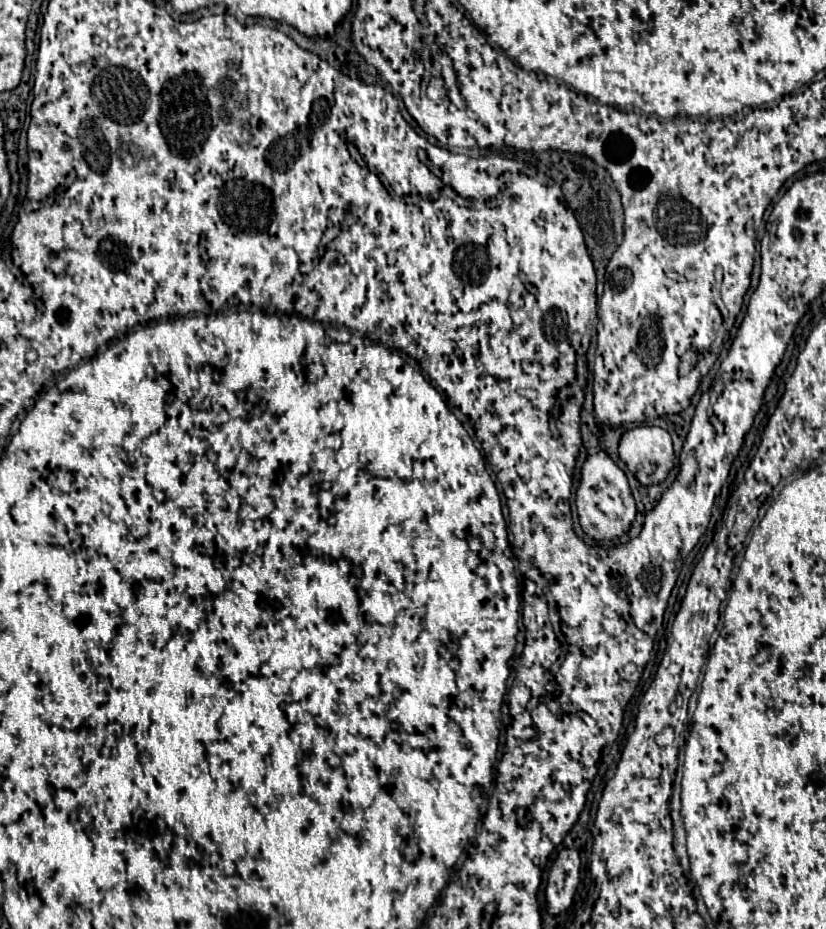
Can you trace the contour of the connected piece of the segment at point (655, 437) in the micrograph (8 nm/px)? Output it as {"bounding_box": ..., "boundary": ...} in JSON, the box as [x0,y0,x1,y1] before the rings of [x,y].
{"bounding_box":[620,426,674,484],"boundary":[[[640,426],[622,434],[620,458],[640,484],[662,482],[674,466],[672,438],[664,428]]]}

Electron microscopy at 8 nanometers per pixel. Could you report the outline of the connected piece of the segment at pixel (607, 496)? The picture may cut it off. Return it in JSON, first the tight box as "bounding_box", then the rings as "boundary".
{"bounding_box":[576,452,636,540],"boundary":[[[598,452],[586,458],[582,466],[582,480],[576,492],[576,506],[578,506],[582,528],[594,540],[610,540],[610,538],[622,536],[630,528],[636,516],[636,502],[632,498],[626,474],[608,454]]]}

